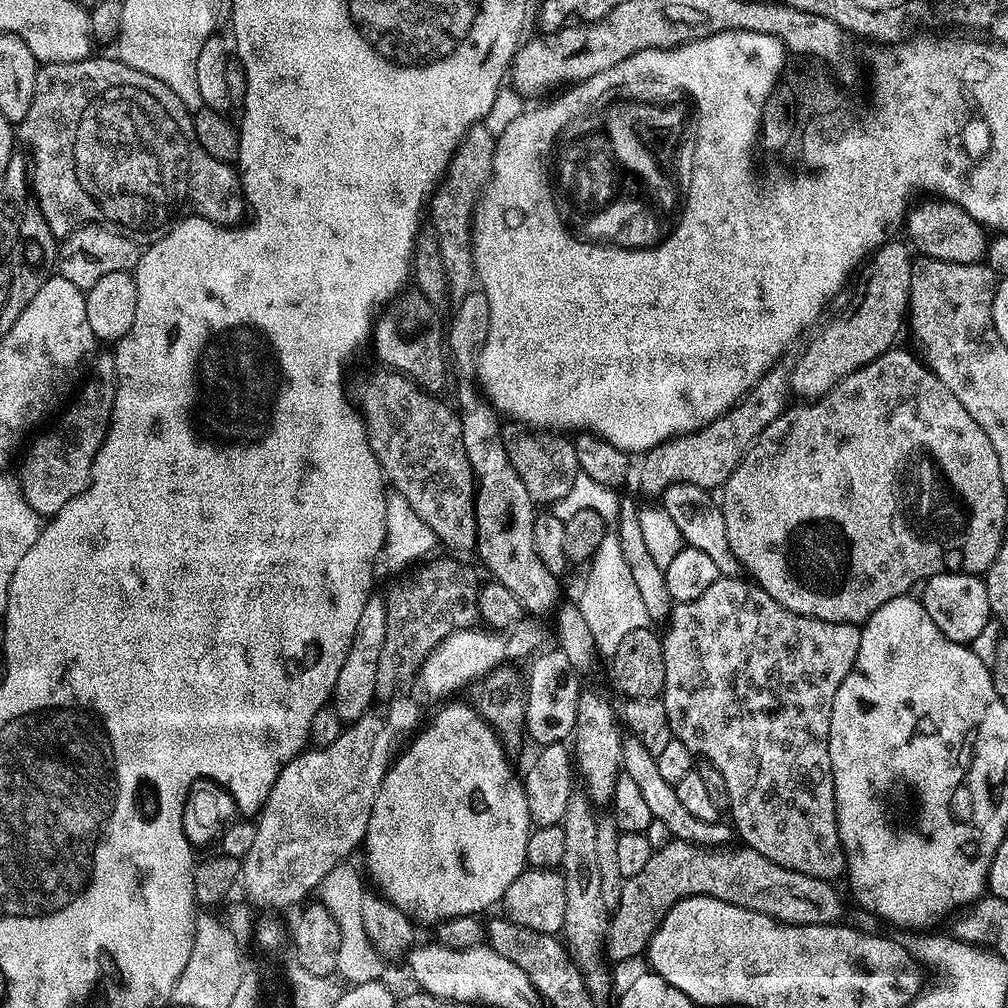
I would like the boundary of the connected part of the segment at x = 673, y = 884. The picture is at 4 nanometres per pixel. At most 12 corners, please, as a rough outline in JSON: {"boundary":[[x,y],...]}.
{"boundary":[[673,838],[624,881],[603,949],[639,957],[667,912],[718,898],[835,924],[835,883],[753,848]]}

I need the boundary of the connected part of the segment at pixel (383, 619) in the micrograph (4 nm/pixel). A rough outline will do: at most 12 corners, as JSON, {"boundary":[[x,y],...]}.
{"boundary":[[369,595],[338,673],[334,707],[358,719],[377,699],[388,605]]}

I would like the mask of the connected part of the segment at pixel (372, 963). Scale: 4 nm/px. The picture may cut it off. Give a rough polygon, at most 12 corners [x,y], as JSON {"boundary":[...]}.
{"boundary":[[334,866],[318,889],[342,946],[345,985],[385,979],[386,961],[366,934],[360,872]]}

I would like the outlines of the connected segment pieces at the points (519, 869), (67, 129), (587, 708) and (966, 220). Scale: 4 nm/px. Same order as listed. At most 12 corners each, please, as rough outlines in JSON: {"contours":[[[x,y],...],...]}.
{"contours":[[[473,705],[395,757],[362,845],[435,926],[526,871],[523,779]],[[40,64],[18,136],[52,235],[239,225],[170,86]],[[585,687],[574,768],[593,805],[611,805],[624,741],[608,696]],[[948,200],[907,213],[911,247],[925,259],[981,263],[983,225]]]}

